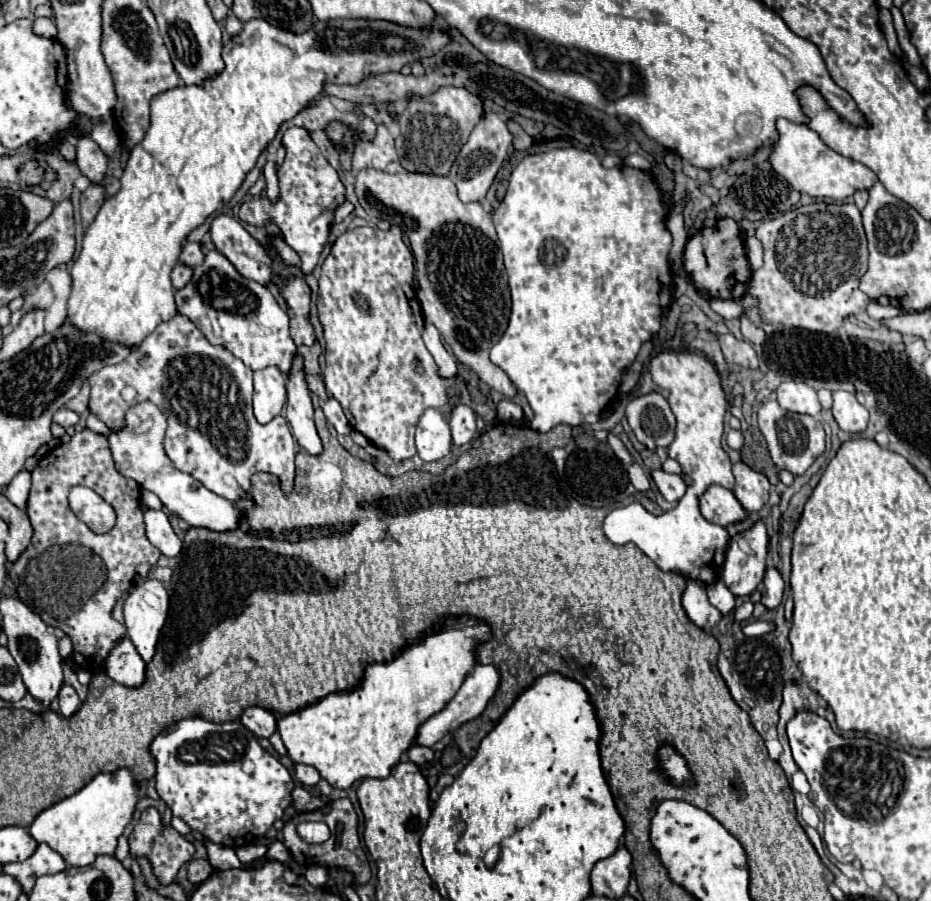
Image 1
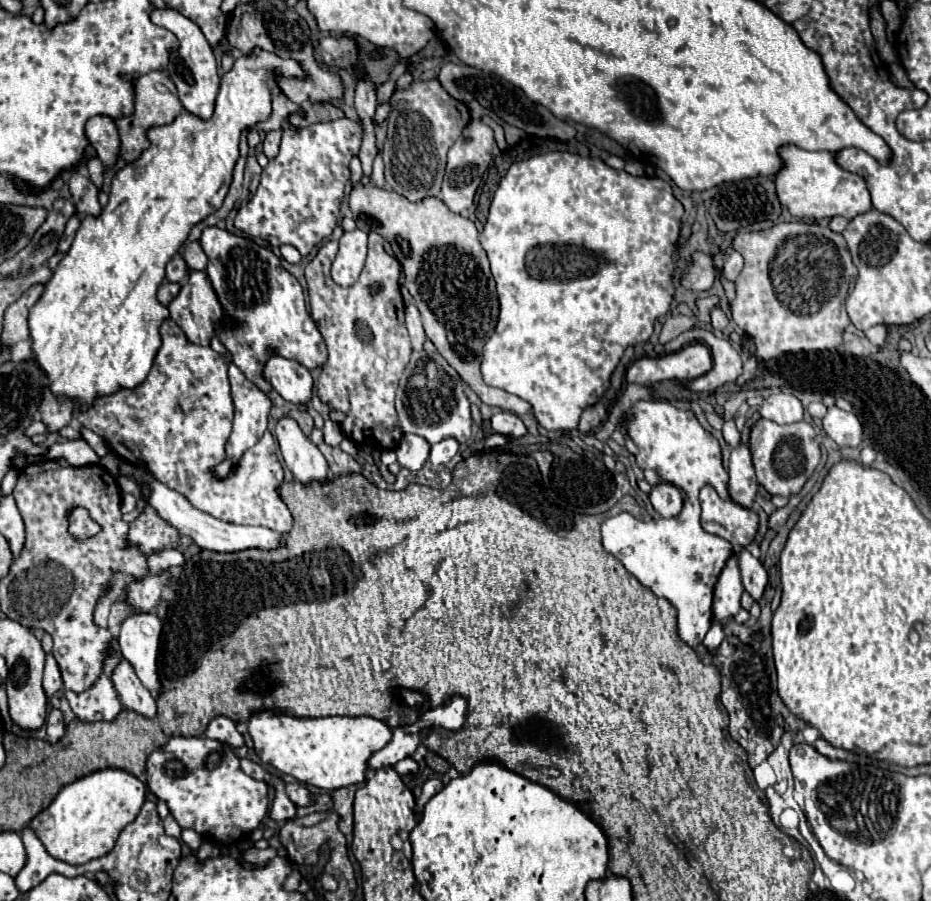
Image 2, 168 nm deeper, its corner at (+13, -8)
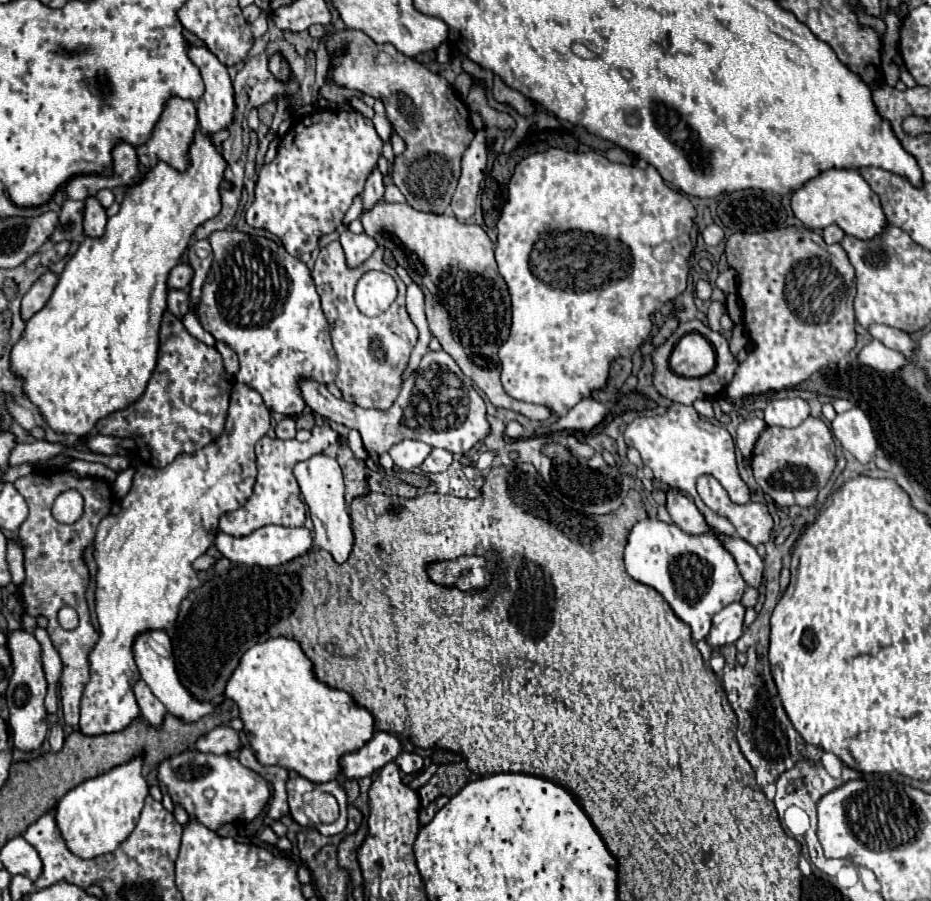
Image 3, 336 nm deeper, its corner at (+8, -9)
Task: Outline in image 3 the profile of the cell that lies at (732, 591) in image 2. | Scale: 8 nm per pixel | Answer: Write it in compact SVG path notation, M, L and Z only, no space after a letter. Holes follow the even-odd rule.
M740 602L728 604L712 618L712 628L706 636L710 648L724 648L734 644L742 636L742 622L744 622L744 606Z

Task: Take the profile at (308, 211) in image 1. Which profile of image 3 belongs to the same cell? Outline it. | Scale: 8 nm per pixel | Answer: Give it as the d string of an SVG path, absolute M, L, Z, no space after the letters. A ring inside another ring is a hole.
M320 108L320 110L316 110L316 112L308 114L308 116L298 118L298 120L292 124L292 128L280 138L280 146L278 146L276 158L274 158L270 164L264 164L264 166L260 168L258 180L256 180L256 190L254 190L256 196L254 196L252 206L246 210L246 222L248 222L250 226L254 226L254 228L264 228L264 230L272 232L274 236L278 236L278 238L282 240L282 246L286 248L286 252L288 252L290 256L296 256L296 258L298 258L298 256L304 254L304 252L316 250L320 236L332 234L332 232L342 224L344 214L346 214L348 208L352 206L352 200L354 200L358 194L364 192L364 184L366 184L368 176L372 174L372 170L376 170L378 158L382 156L382 144L384 144L384 142L382 142L382 138L378 136L378 132L376 132L372 120L370 120L370 118L364 118L360 112L346 112L346 110L338 110L338 108Z

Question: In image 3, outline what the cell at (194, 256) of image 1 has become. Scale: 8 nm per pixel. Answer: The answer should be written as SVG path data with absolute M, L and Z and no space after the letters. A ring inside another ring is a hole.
M178 264L176 268L172 268L172 272L168 276L168 286L184 290L184 288L190 286L192 276L194 276L194 270L192 270L190 264Z

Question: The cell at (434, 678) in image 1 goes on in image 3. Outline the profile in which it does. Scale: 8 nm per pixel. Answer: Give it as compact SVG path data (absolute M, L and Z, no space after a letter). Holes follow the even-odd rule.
M268 638L266 642L258 642L246 650L226 684L224 696L236 702L240 720L244 722L244 734L260 764L294 770L316 784L338 778L340 756L362 748L374 734L372 714L350 700L350 694L328 688L324 682L320 682L314 674L310 658L302 652L300 644L290 638ZM292 686L298 686L300 690L292 692Z

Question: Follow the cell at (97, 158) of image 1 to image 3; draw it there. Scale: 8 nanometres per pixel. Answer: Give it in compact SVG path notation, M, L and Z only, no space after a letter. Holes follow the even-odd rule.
M86 198L84 200L86 210L84 210L84 234L90 238L98 238L102 236L104 228L106 228L106 210L100 206L100 202L96 198Z

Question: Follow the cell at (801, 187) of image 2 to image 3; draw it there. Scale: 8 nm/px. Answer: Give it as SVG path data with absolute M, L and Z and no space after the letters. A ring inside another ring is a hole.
M828 170L808 180L792 194L792 210L794 216L810 230L824 230L826 226L836 224L844 230L844 234L860 240L872 240L888 226L878 196L858 170Z

